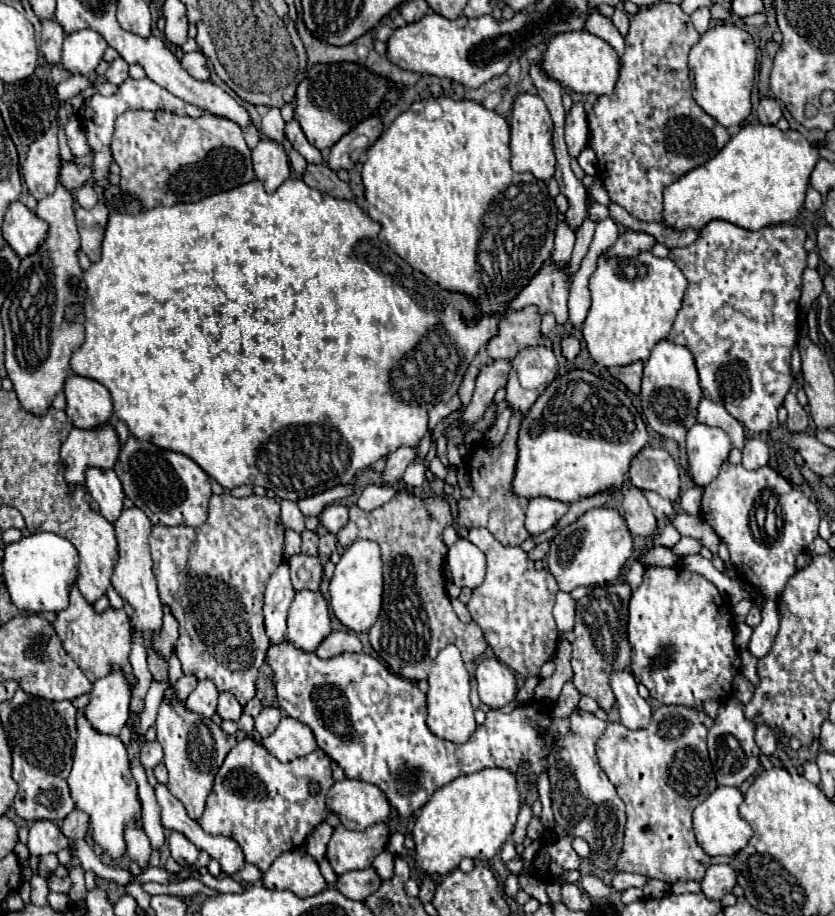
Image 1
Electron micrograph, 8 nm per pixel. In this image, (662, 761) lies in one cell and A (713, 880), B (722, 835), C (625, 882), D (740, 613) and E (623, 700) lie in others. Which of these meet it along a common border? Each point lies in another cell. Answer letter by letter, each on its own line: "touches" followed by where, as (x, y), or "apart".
A: touches (705, 872)
B: touches (693, 826)
C: touches (633, 872)
D: apart
E: touches (637, 728)

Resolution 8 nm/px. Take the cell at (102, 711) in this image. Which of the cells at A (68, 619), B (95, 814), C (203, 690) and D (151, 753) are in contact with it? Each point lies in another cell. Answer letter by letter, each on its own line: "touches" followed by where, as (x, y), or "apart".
A: touches (109, 670)
B: touches (95, 728)
C: apart
D: apart

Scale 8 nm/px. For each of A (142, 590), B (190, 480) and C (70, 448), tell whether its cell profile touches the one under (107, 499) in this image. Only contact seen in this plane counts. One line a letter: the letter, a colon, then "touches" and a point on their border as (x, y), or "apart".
A: touches (118, 515)
B: touches (120, 482)
C: touches (94, 466)

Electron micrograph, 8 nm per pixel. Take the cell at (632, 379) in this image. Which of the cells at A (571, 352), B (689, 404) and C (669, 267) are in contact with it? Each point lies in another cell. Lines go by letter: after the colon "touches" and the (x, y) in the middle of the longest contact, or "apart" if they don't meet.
A: apart
B: touches (641, 378)
C: touches (625, 364)

